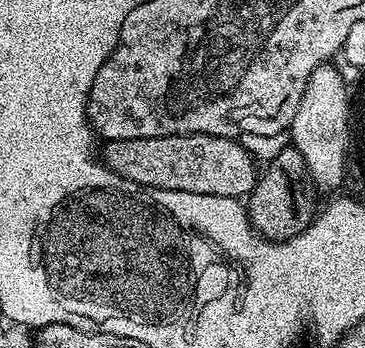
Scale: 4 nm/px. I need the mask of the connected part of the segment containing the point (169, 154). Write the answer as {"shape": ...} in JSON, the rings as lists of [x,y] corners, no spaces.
{"shape":[[[213,134],[146,136],[103,143],[103,161],[108,169],[139,186],[174,192],[198,192],[206,196],[243,199],[252,193],[258,166],[243,141]]]}

